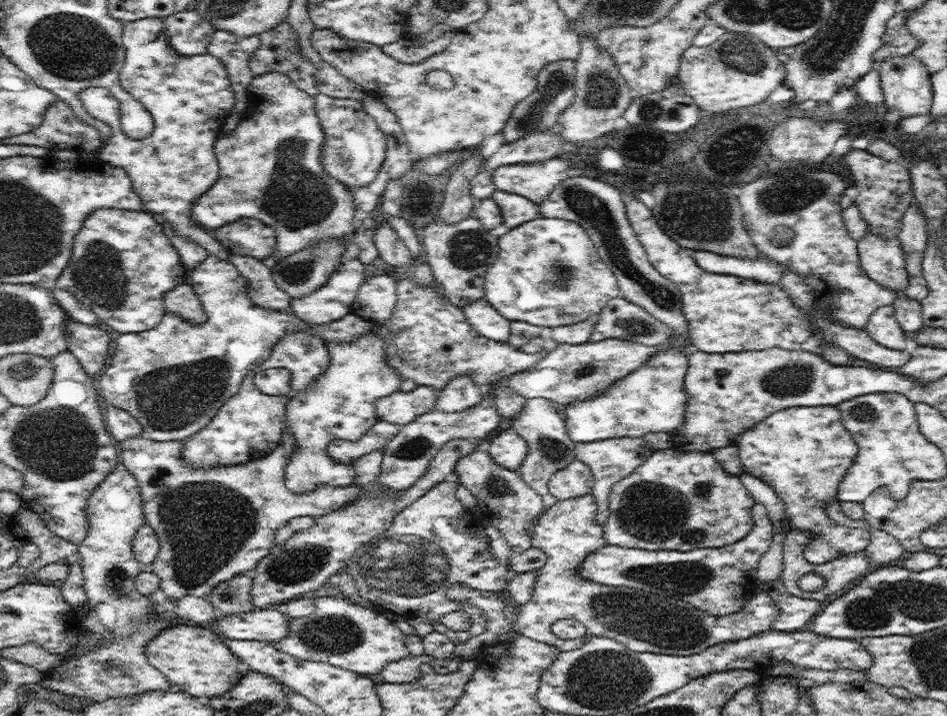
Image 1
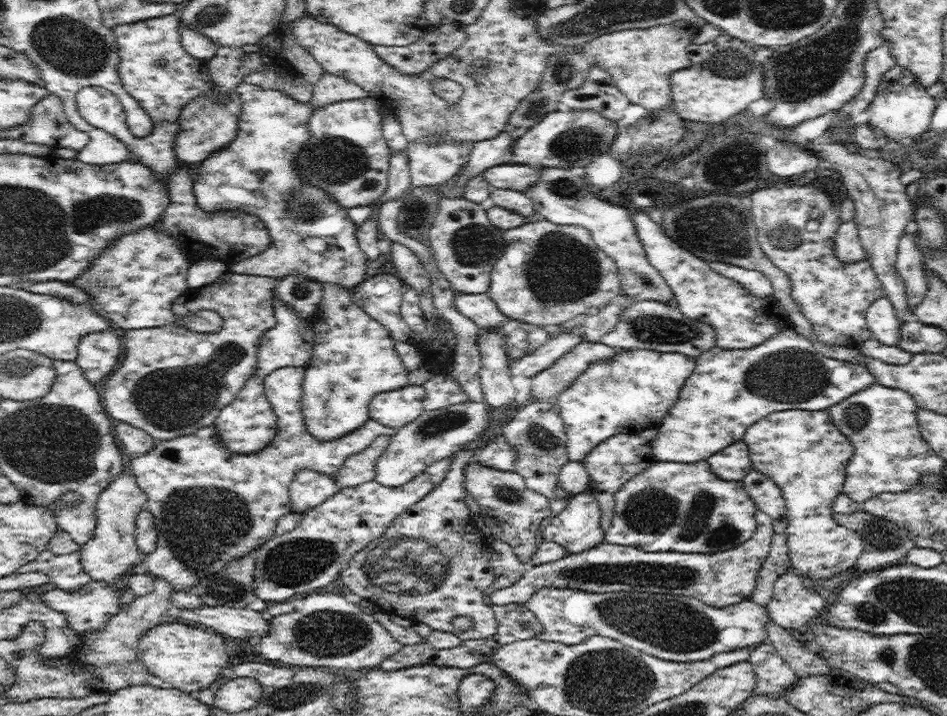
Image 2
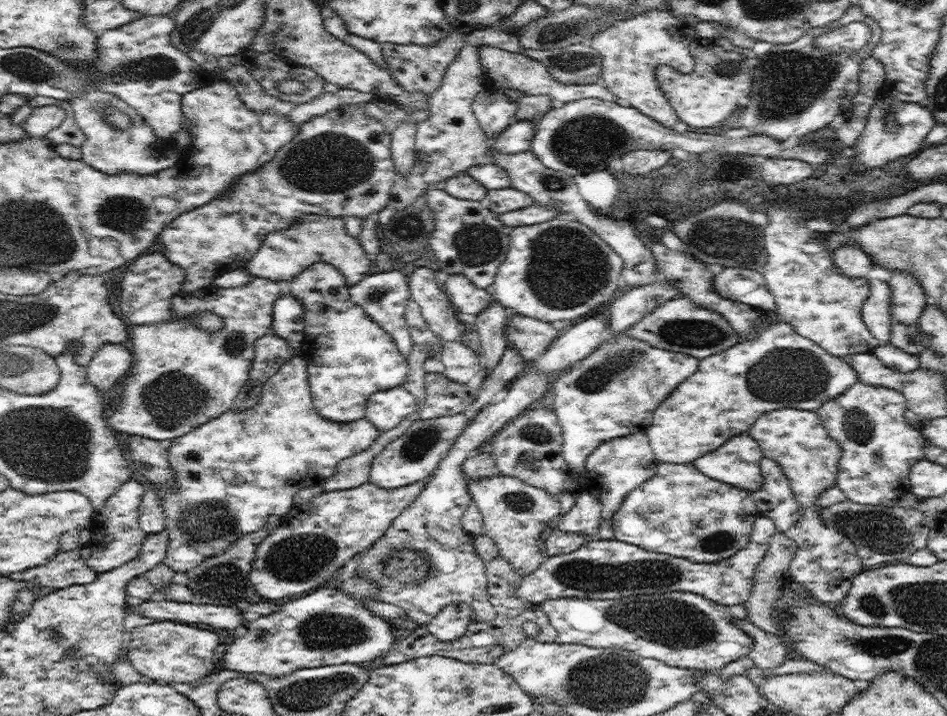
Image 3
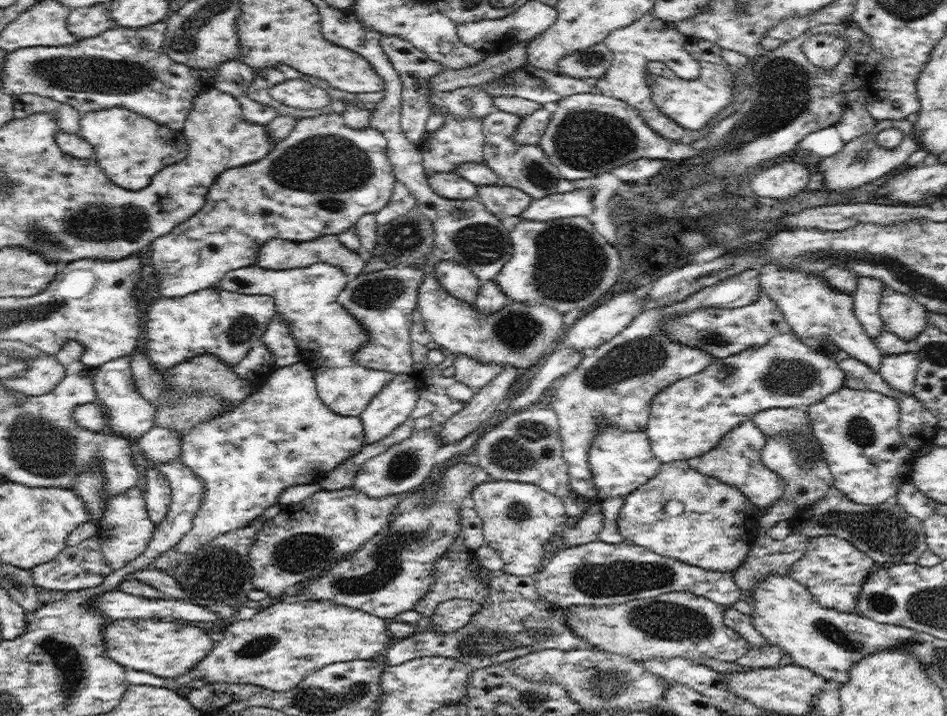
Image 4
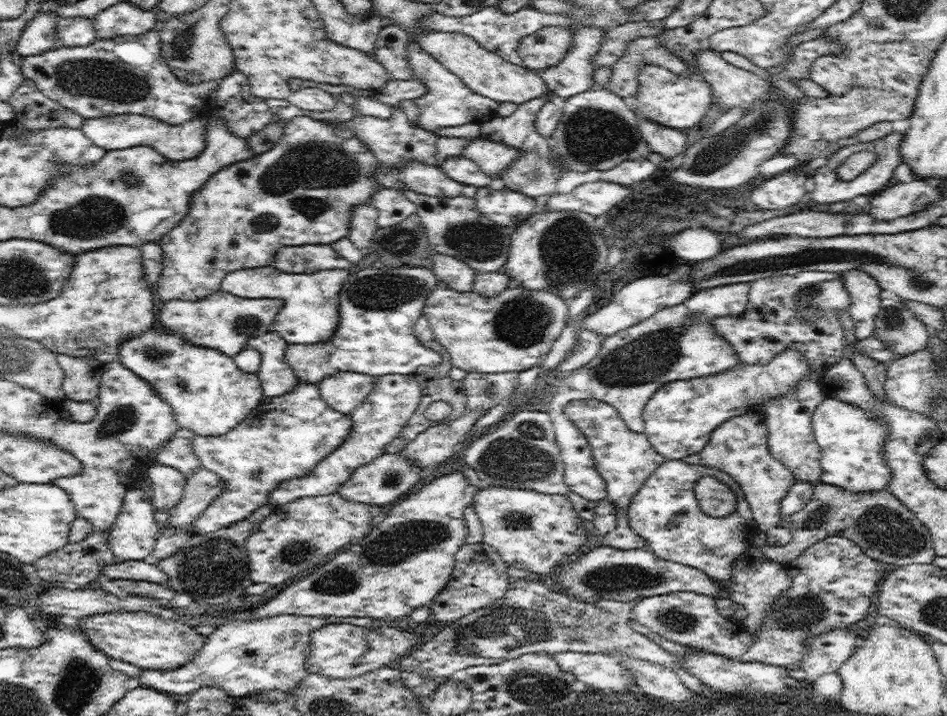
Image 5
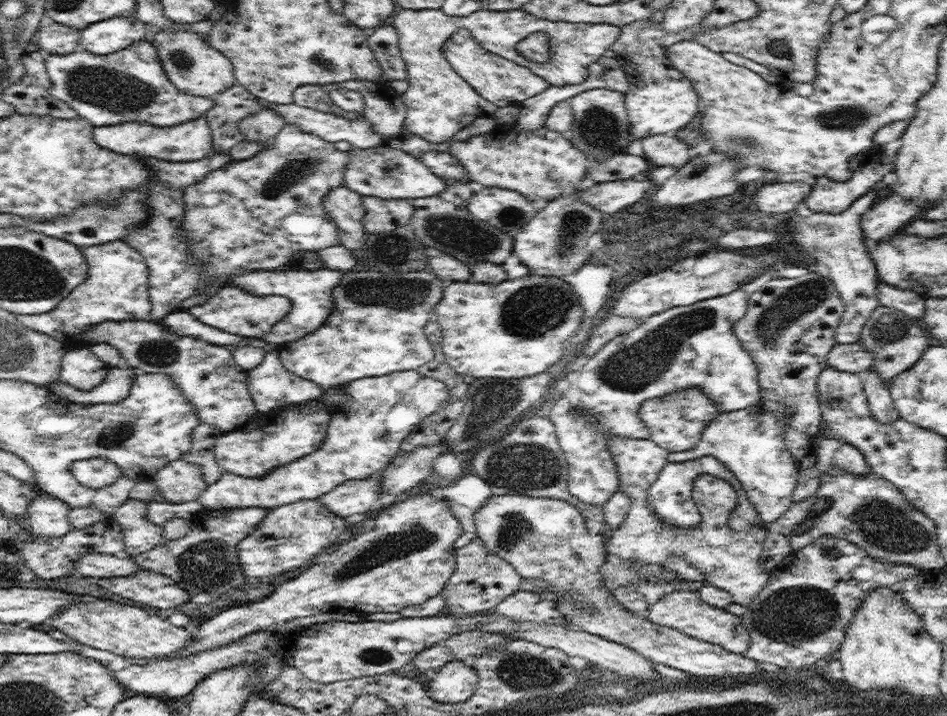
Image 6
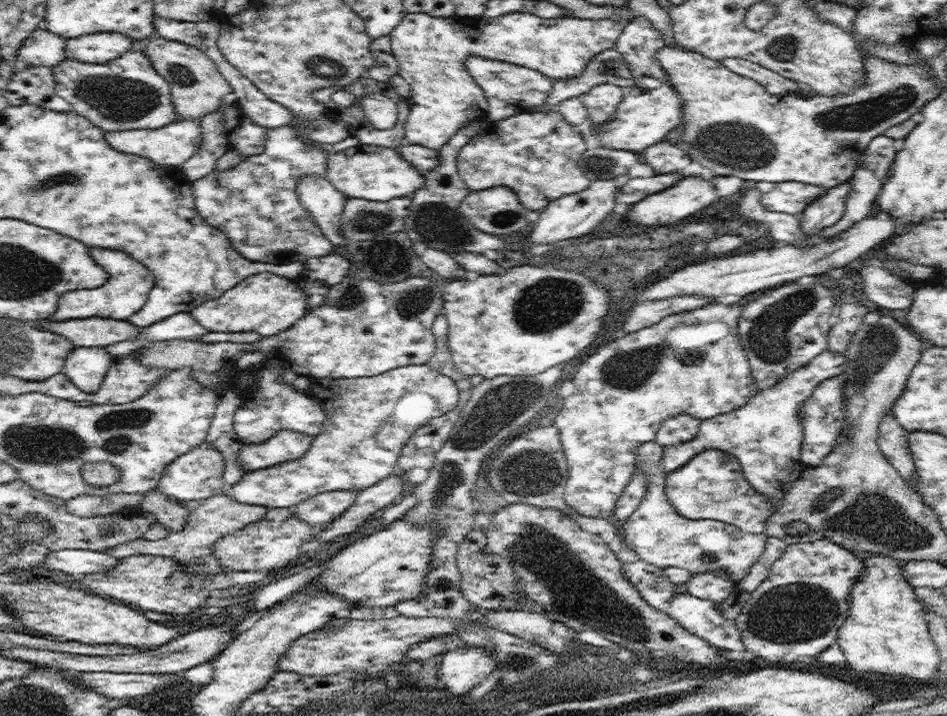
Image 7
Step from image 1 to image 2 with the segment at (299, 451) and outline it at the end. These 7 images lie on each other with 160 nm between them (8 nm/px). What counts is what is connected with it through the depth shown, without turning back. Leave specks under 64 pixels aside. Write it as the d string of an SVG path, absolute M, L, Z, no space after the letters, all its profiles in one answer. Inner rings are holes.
M324 284L321 317L312 320L314 350L305 369L302 414L307 431L316 440L334 440L359 429L371 418L369 408L376 394L409 383L409 371L396 352L390 332L354 303L351 295L352 290L345 286ZM309 469L300 470L289 486L291 512L304 512L322 504L340 490L332 475L322 475Z

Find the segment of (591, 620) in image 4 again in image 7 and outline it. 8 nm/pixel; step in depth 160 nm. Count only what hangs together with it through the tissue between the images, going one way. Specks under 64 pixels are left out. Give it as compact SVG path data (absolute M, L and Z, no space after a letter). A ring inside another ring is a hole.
M688 593L677 594L664 607L664 612L668 613L679 625L682 625L690 633L698 636L718 649L744 651L740 630L735 625L735 621L728 620L717 607L715 602L696 598Z

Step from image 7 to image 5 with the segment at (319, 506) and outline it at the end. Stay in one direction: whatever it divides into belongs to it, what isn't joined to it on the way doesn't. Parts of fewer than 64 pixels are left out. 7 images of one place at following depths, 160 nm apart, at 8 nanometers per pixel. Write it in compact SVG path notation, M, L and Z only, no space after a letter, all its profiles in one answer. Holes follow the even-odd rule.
M385 452L372 462L359 466L338 491L346 500L383 506L394 503L397 498L400 499L400 496L404 496L404 493L424 478L428 478L425 471L415 466L415 462L409 460L405 454Z

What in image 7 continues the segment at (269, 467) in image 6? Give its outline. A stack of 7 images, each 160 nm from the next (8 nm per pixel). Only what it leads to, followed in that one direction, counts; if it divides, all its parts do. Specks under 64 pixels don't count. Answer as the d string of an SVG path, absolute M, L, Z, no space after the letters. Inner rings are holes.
M281 430L262 444L243 443L236 462L246 472L266 469L304 456L314 439L295 430Z

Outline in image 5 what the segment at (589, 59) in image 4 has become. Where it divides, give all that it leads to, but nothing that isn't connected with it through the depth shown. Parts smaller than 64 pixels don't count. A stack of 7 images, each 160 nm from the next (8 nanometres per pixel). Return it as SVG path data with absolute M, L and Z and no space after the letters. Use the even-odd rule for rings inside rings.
M665 19L655 21L626 21L612 26L603 38L599 53L593 56L593 65L598 67L612 66L622 58L627 44L639 36L657 36L665 28Z

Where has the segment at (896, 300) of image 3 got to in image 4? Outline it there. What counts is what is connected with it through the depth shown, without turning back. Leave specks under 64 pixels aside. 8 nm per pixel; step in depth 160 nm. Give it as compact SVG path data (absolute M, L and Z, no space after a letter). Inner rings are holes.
M889 286L883 288L879 313L884 329L896 334L906 343L916 340L926 328L926 312L927 308L916 302L915 298L900 294Z

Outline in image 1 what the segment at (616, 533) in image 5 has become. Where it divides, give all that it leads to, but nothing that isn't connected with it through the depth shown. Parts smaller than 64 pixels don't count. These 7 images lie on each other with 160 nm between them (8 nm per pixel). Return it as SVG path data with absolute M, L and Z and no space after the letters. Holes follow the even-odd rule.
M644 437L609 438L606 441L575 443L576 459L589 466L595 479L591 493L597 502L597 521L606 524L610 514L609 498L612 488L634 472L652 453L651 446Z

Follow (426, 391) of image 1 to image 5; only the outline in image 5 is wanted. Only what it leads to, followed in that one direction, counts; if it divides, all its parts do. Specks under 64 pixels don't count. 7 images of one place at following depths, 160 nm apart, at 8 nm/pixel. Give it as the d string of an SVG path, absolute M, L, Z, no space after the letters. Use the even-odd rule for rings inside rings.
M386 374L376 377L374 388L368 394L368 400L349 414L352 428L347 440L334 452L328 453L328 456L306 476L281 482L269 494L269 503L275 506L287 505L304 497L334 494L344 482L348 481L348 478L352 477L359 466L368 464L385 453L385 448L401 434L405 423L418 409L421 397L420 383L413 374Z

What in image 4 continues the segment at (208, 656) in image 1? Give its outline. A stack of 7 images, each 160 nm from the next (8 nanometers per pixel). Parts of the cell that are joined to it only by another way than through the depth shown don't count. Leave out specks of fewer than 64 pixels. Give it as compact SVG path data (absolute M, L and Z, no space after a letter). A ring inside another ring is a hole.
M118 619L104 628L108 656L128 669L142 670L156 676L174 677L186 674L211 652L214 641L196 624L160 619Z

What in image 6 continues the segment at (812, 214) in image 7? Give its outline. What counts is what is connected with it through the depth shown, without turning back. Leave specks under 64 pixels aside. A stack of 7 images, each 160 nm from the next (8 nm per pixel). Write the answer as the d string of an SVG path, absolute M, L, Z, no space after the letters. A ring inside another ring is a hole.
M872 146L867 151L857 154L851 158L849 167L851 168L850 178L846 182L836 182L827 176L819 176L810 194L805 198L804 204L814 212L828 212L830 214L840 214L858 200L865 192L881 186L881 180L885 174L892 172L895 163L890 161L881 146Z

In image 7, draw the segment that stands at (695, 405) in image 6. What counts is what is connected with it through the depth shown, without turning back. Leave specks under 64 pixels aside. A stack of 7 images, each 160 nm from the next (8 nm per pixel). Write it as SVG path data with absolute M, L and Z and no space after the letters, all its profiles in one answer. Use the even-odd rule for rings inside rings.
M677 414L661 422L655 441L660 446L679 445L697 436L702 420L689 414Z

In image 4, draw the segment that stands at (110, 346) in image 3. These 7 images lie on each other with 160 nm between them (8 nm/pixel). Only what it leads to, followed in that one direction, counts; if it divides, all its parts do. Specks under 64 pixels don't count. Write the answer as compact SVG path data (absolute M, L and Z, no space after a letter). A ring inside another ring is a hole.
M129 356L116 358L96 369L93 375L93 386L98 403L103 405L105 429L102 432L115 435L117 438L127 436L137 442L155 426L157 408L138 394L131 371L131 358Z

